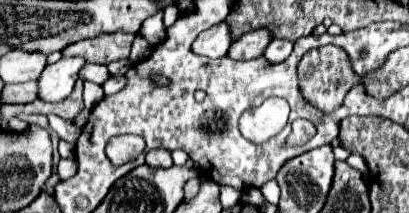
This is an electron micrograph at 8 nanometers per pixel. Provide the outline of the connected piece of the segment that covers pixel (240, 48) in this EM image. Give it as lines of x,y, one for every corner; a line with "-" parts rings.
252,31
252,33
244,35
244,39
238,39
236,43
232,43
232,47
228,49
228,57
236,59
236,61
256,59
264,53
268,43
270,43
268,31

